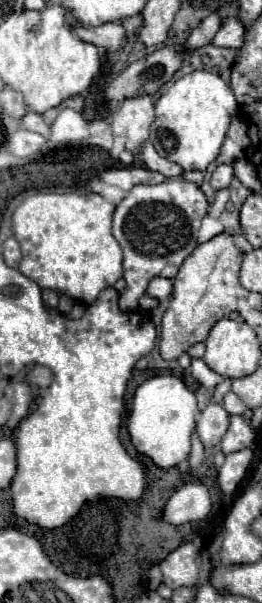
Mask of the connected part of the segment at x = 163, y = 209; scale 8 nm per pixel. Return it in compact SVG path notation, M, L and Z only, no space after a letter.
M182 178L166 180L162 184L134 186L128 196L116 206L112 234L124 252L124 280L126 290L120 294L120 308L138 308L140 296L156 274L172 276L176 268L192 254L198 240L202 218L208 214L204 192Z

